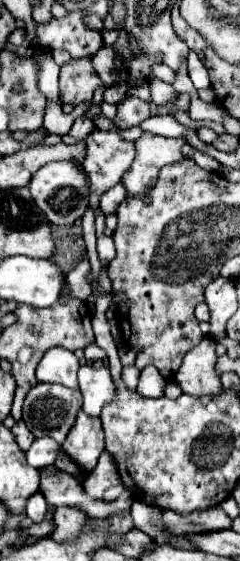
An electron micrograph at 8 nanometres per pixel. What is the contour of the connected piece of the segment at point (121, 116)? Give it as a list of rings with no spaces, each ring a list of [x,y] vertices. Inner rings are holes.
[[[126,97],[126,99],[122,99],[116,107],[118,107],[118,113],[116,113],[116,117],[114,117],[112,121],[114,121],[118,127],[122,127],[122,129],[134,127],[134,125],[136,125],[134,121],[138,121],[138,125],[140,125],[144,119],[150,117],[148,103],[144,103],[144,101],[138,99],[138,97]],[[124,121],[130,121],[130,123],[124,123]]]

